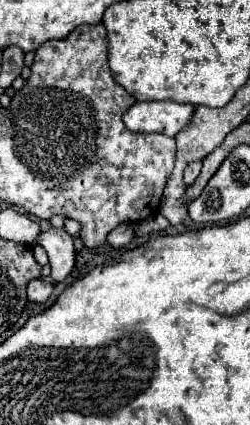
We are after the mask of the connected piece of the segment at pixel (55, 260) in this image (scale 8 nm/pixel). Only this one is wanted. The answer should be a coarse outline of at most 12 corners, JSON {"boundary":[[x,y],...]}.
{"boundary":[[47,229],[37,241],[49,255],[53,281],[75,265],[73,237]]}

